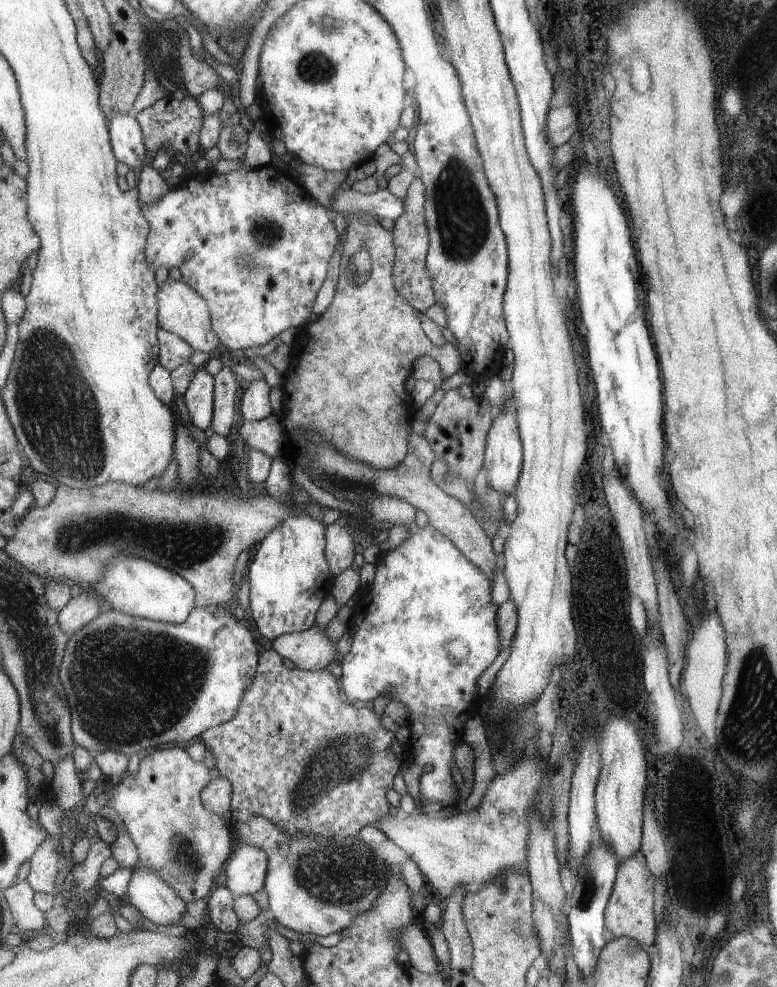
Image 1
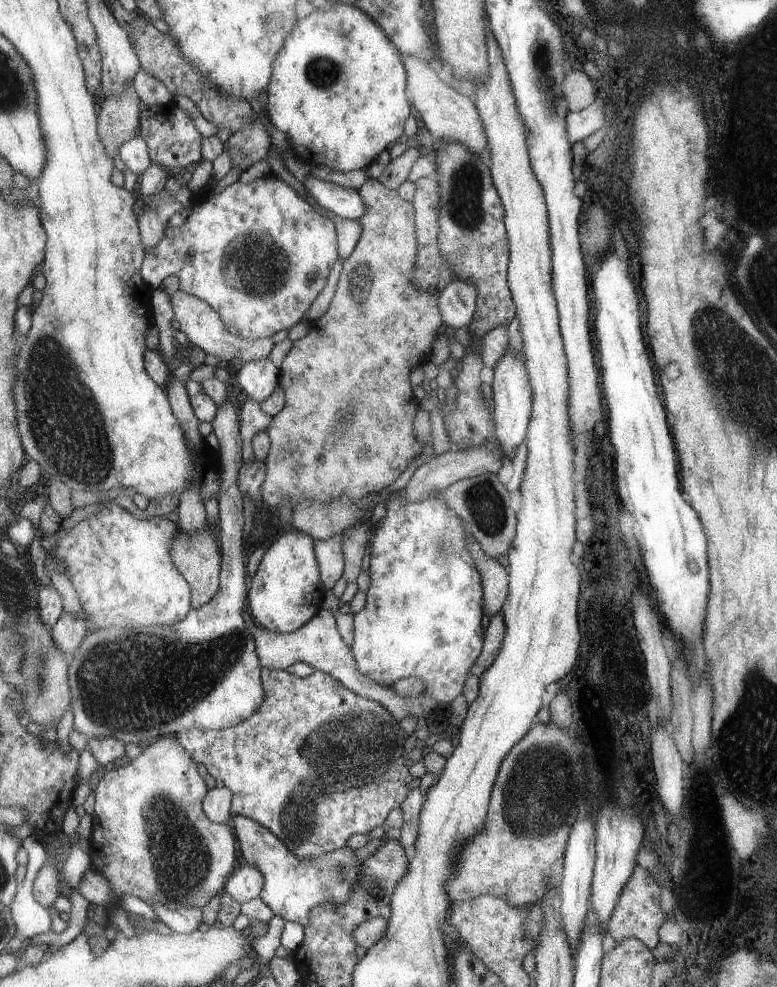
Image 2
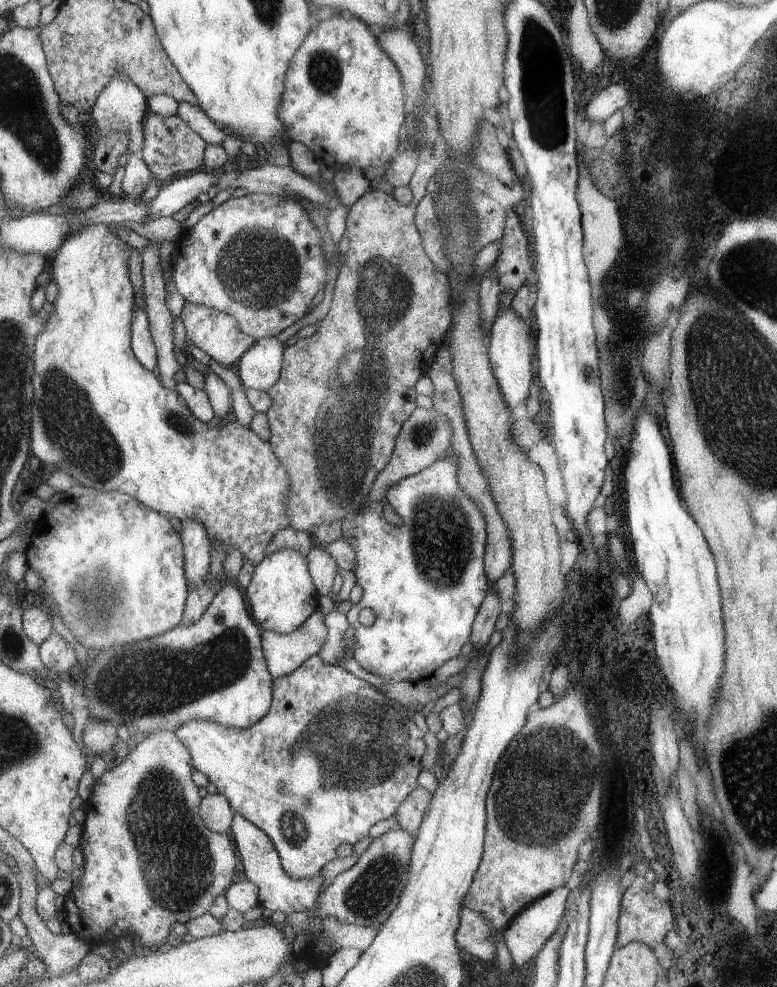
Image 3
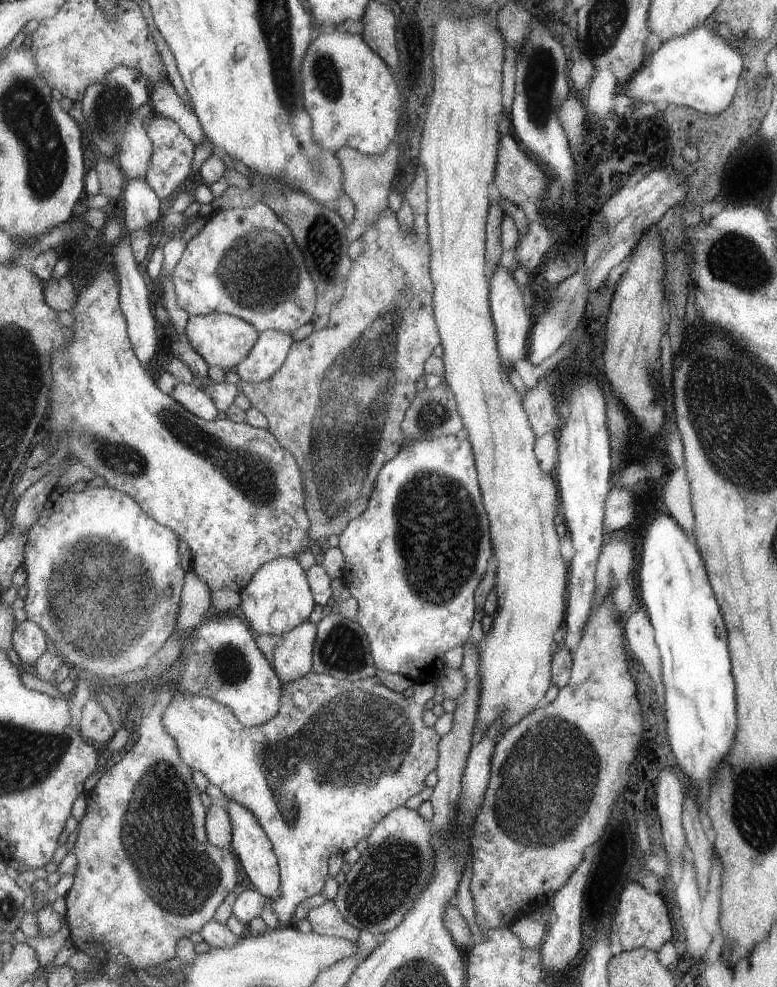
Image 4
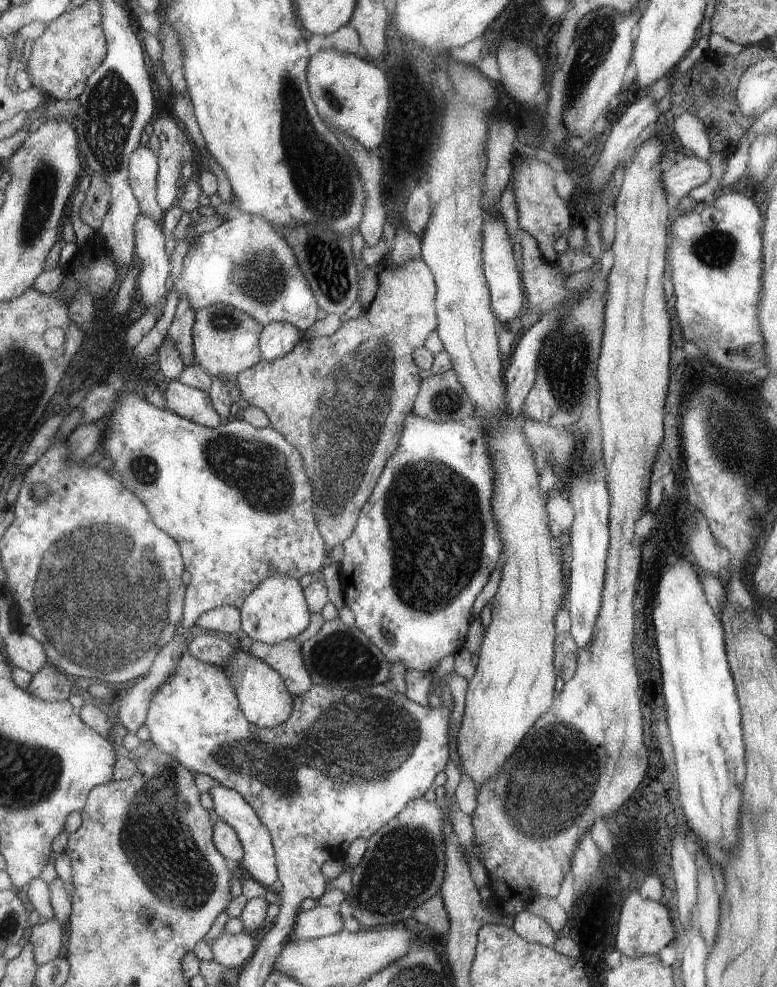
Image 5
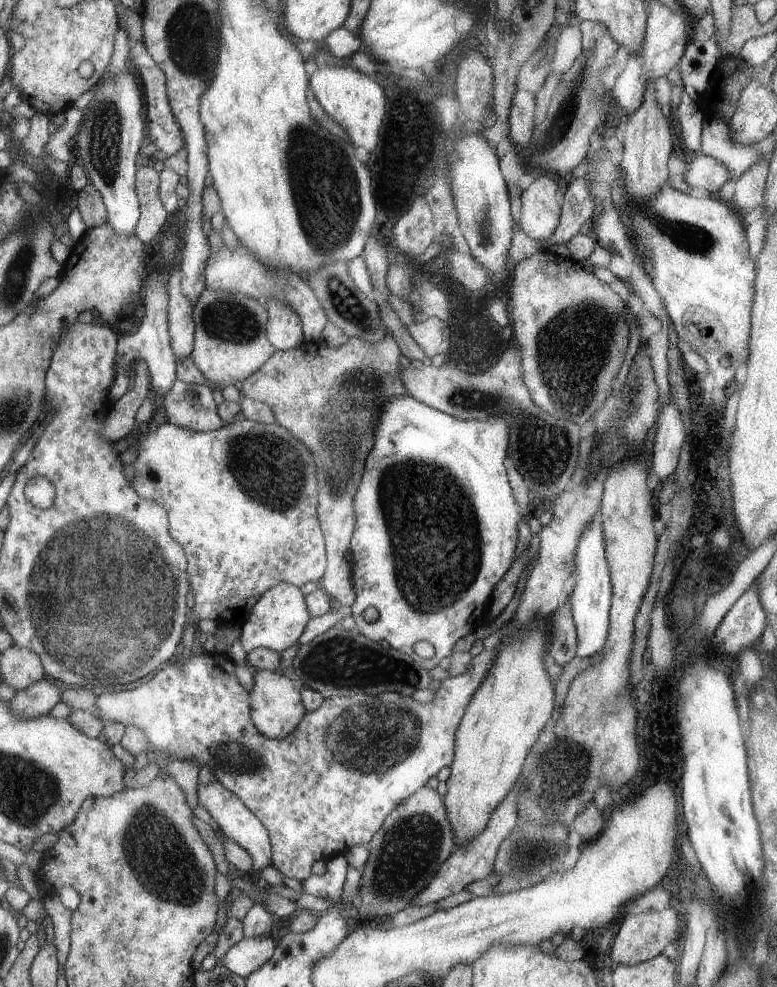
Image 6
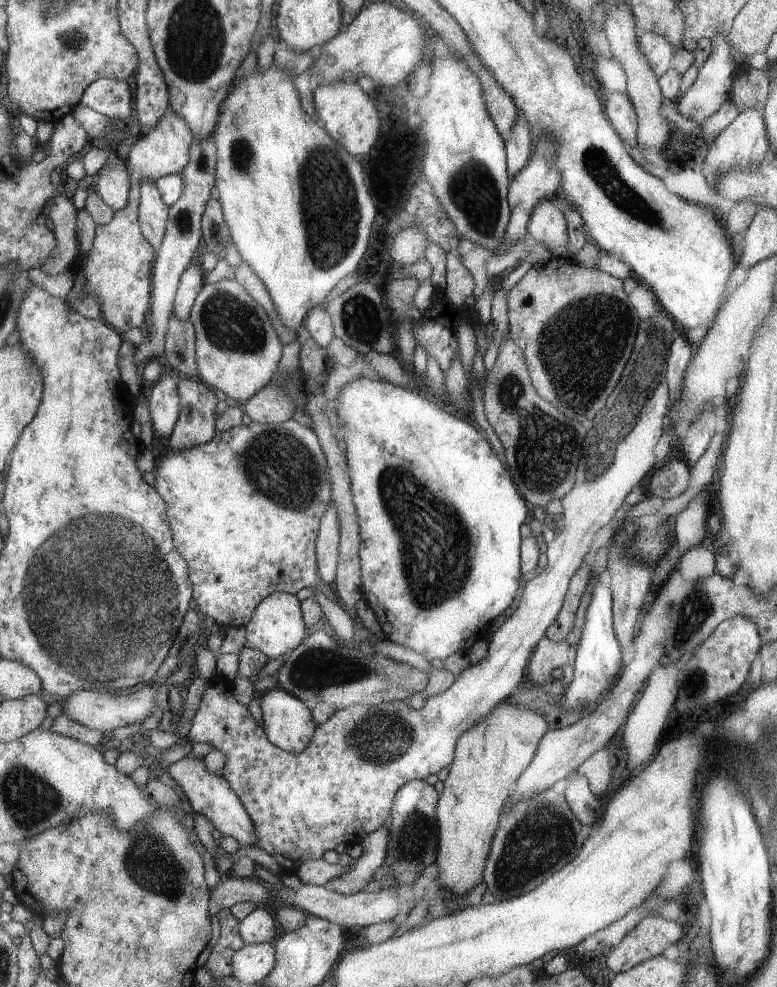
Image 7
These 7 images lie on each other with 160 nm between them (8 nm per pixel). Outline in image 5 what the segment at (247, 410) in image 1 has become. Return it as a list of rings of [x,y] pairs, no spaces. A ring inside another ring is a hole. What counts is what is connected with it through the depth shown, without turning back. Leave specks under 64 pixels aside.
[[[273,321],[265,326],[260,336],[260,347],[265,361],[280,359],[288,355],[301,341],[303,332],[295,325]]]

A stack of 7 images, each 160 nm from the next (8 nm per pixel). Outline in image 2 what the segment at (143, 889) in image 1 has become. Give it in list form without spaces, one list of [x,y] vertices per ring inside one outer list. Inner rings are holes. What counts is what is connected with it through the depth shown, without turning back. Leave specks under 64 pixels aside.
[[[151,904],[150,906],[159,921],[163,922],[172,932],[190,934],[196,932],[197,928],[204,924],[204,911],[201,907],[171,910],[171,906],[165,906],[165,904]]]

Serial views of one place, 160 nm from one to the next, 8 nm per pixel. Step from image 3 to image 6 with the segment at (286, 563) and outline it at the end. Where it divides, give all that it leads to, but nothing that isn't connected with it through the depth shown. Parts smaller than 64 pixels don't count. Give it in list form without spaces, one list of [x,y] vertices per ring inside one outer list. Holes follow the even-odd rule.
[[[282,582],[270,588],[252,608],[249,616],[241,620],[242,635],[239,639],[248,653],[259,647],[281,653],[298,642],[311,619],[308,597],[301,592],[301,588]]]

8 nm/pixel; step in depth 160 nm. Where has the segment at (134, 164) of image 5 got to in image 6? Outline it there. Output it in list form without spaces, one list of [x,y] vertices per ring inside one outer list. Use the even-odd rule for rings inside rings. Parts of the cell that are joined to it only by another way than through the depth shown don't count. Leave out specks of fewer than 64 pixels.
[[[143,162],[138,167],[136,189],[142,213],[135,234],[146,244],[163,231],[171,214],[165,208],[160,195],[160,166]]]

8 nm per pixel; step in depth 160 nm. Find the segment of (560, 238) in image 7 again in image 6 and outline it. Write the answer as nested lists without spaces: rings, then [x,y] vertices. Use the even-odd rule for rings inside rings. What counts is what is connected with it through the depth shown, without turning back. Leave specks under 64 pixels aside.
[[[541,176],[535,179],[521,194],[522,200],[522,217],[519,219],[519,226],[527,233],[527,236],[532,236],[535,240],[547,240],[561,224],[563,215],[562,205],[557,200],[557,190],[562,190],[561,182],[555,181],[553,176]]]

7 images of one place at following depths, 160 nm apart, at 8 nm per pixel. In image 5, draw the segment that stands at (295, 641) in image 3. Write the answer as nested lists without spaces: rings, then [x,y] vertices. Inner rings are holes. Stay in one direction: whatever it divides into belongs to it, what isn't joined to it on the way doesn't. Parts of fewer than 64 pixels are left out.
[[[287,639],[276,645],[254,641],[249,652],[277,669],[293,695],[305,694],[313,685],[312,674],[303,658],[302,644]]]

